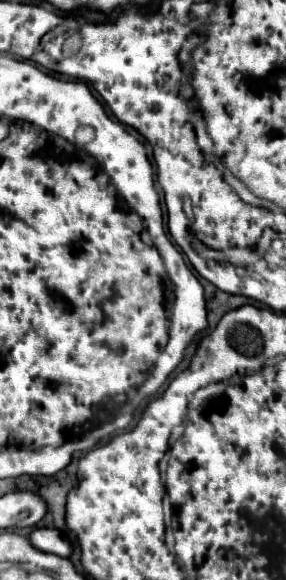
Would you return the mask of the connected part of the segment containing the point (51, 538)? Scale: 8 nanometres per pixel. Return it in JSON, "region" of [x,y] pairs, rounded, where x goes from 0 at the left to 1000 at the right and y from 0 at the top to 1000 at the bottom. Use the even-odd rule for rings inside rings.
{"region":[[[126,910],[105,921],[105,938],[140,952],[182,952],[182,955],[224,959],[224,962],[238,962],[252,952],[245,934],[196,910]]]}

